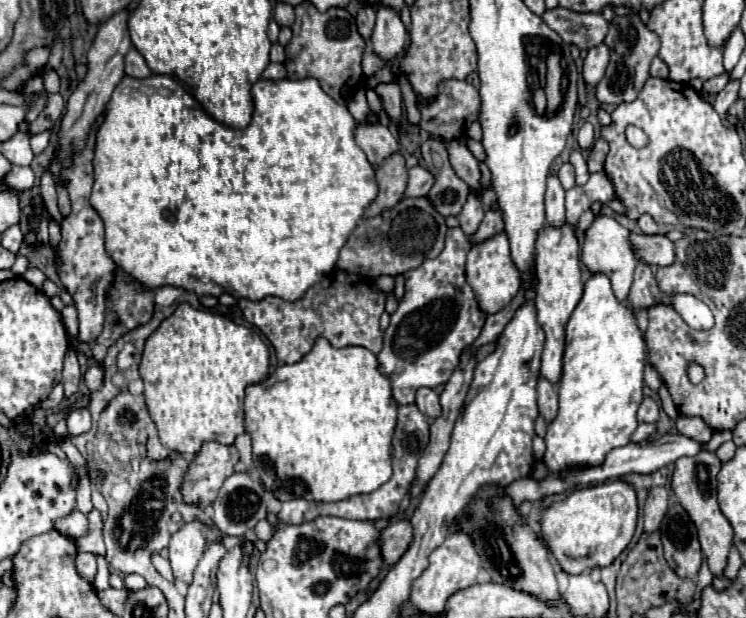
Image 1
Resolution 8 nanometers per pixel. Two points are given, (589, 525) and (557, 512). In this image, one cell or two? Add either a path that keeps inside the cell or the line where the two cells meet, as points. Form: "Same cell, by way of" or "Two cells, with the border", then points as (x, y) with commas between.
Same cell, by way of (572, 519)

